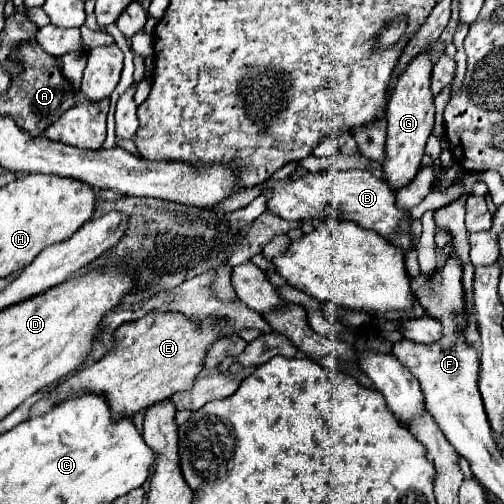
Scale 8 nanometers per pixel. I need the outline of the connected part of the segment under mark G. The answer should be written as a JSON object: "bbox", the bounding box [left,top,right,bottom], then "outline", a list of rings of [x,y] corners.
{"bbox":[382,52,434,192],"outline":[[[424,52],[416,56],[394,84],[394,90],[388,100],[388,110],[386,110],[388,134],[384,146],[386,160],[382,162],[382,172],[392,192],[398,192],[400,188],[408,186],[422,166],[424,146],[434,128],[434,96],[430,92],[430,72],[432,72],[430,54]]]}

